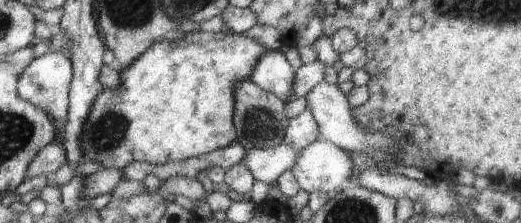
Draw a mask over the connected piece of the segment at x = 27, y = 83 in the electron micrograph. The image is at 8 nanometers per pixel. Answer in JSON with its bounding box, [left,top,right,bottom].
[16,51,73,147]

